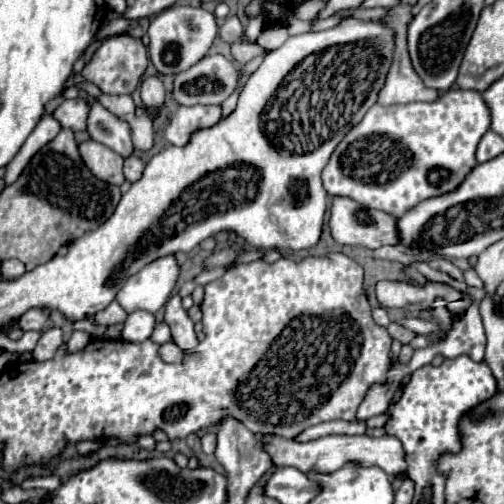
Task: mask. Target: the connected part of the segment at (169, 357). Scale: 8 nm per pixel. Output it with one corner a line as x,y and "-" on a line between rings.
171,341
171,343
163,343
159,345
159,357
165,361
165,363
175,363
181,359
181,349

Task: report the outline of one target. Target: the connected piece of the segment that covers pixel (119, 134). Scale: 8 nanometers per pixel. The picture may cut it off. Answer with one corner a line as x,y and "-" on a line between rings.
99,103
91,107
89,113
89,133
99,143
107,145
109,149
117,151
121,157
135,155
135,147
129,141
129,125
119,121
115,115
111,115
107,109
103,109

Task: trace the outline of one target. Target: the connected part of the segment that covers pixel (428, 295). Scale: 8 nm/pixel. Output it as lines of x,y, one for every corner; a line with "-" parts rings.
381,281
377,283
377,299
383,307
429,307
435,297
443,297
449,301
449,311
453,317
461,315
467,309
467,301
461,301
461,293
441,285
441,283
429,283
429,285
409,285
403,281

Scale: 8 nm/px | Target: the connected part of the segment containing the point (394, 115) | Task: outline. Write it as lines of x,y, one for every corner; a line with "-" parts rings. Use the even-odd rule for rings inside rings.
449,89
443,95
439,95
433,103
417,101
393,107
375,103
365,113
361,123
355,125
345,135
345,139
337,145
329,163
325,165
323,169
325,191
333,197
349,197
363,207
379,209
393,217
401,217
405,211
409,211
409,207
415,207
425,199
455,191
463,183
465,175
469,175
469,171
473,171
473,167
477,165
475,161
477,143
485,135
489,125
491,125
491,111
479,91
-
345,157
351,161
351,165
355,165
351,173
349,169
343,167

